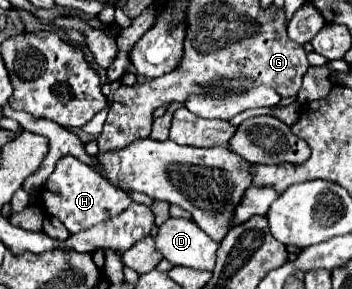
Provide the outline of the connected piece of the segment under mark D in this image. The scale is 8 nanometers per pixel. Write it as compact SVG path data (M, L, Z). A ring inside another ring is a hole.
M170 217L160 225L154 239L156 249L172 263L192 269L212 271L218 243L214 243L194 221Z

